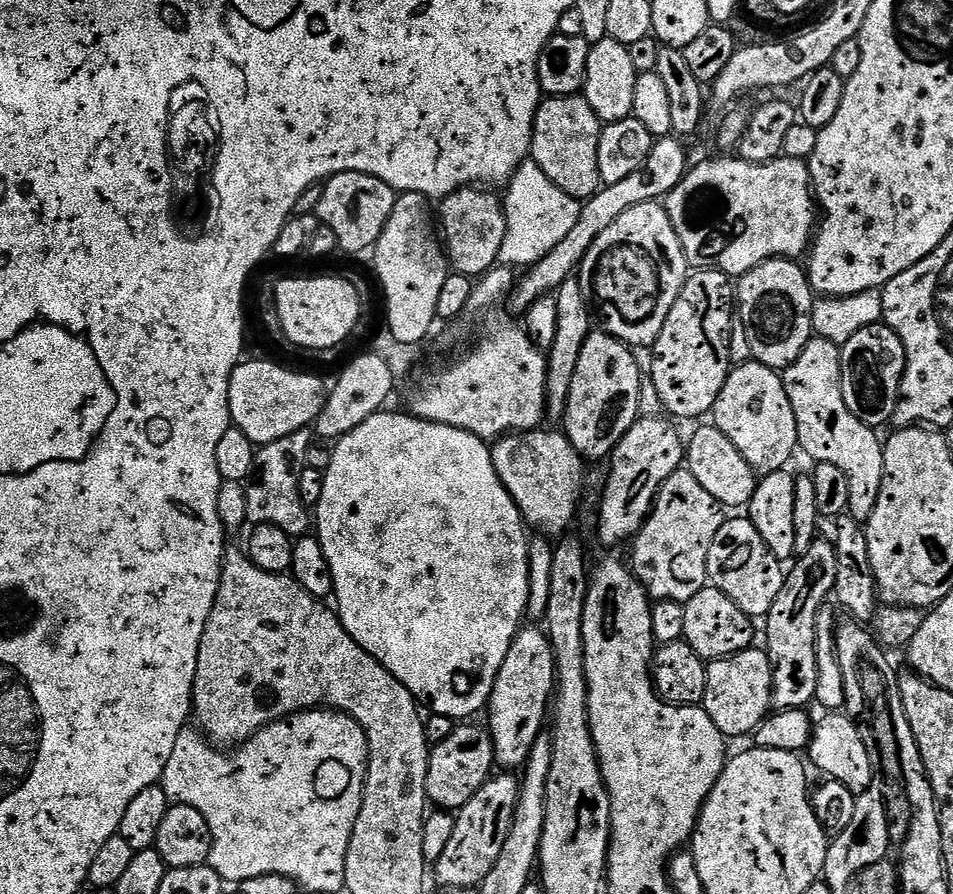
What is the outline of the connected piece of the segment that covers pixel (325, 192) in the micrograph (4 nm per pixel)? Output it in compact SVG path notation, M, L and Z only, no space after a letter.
M343 172L330 177L319 192L320 201L314 207L315 215L320 217L321 224L334 230L339 251L349 252L352 256L359 252L371 253L394 210L398 197L396 189L382 182L382 178L374 178L365 172Z

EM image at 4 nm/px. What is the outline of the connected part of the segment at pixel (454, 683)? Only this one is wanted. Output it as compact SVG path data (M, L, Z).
M388 411L375 412L373 416L366 418L366 422L362 422L362 426L350 430L350 434L335 441L333 448L336 449L328 460L328 468L323 469L322 498L318 498L314 509L314 535L322 546L322 554L326 554L330 562L332 591L337 604L335 607L350 638L354 638L354 642L358 642L358 646L362 646L362 650L366 650L366 654L374 657L385 670L394 674L394 678L398 678L398 682L402 682L402 686L406 686L406 690L410 690L410 694L429 713L449 716L453 722L460 722L465 718L475 717L472 715L487 705L488 699L492 697L494 682L498 678L498 670L502 670L502 662L506 662L512 639L522 627L530 594L530 536L527 536L529 533L526 531L524 517L520 515L514 498L510 498L506 486L502 486L498 478L498 470L494 470L492 450L485 441L454 426L446 426L433 420L420 420L403 411Z

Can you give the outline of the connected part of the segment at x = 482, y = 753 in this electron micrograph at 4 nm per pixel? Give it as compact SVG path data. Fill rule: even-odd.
M460 722L453 727L450 738L431 749L426 774L428 799L437 809L459 810L478 794L478 790L490 779L496 764L496 751L492 733L483 723Z

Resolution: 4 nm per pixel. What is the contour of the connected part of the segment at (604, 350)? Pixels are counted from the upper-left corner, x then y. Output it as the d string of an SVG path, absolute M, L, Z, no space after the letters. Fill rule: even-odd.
M594 330L582 346L578 370L570 382L570 398L564 411L562 431L585 461L611 457L616 443L628 433L640 416L639 382L642 377L637 353L605 332Z

